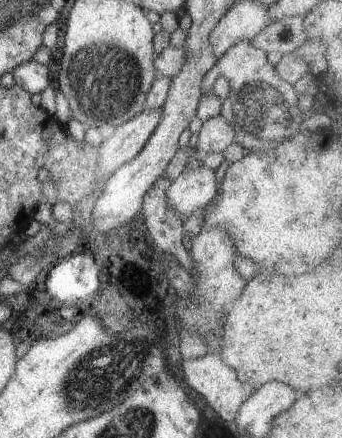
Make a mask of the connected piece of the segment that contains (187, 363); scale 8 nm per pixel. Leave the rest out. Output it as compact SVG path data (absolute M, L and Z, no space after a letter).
M208 351L204 357L198 360L184 360L182 373L185 374L184 379L196 391L200 393L208 402L208 405L224 419L224 421L236 421L240 406L246 401L255 388L248 383L241 382L237 377L237 373L222 362L220 354L217 351Z

